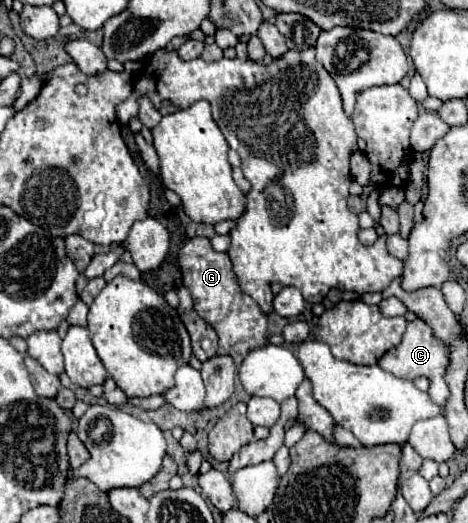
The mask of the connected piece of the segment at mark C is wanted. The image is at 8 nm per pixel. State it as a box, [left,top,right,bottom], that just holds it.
[379,320,449,406]

